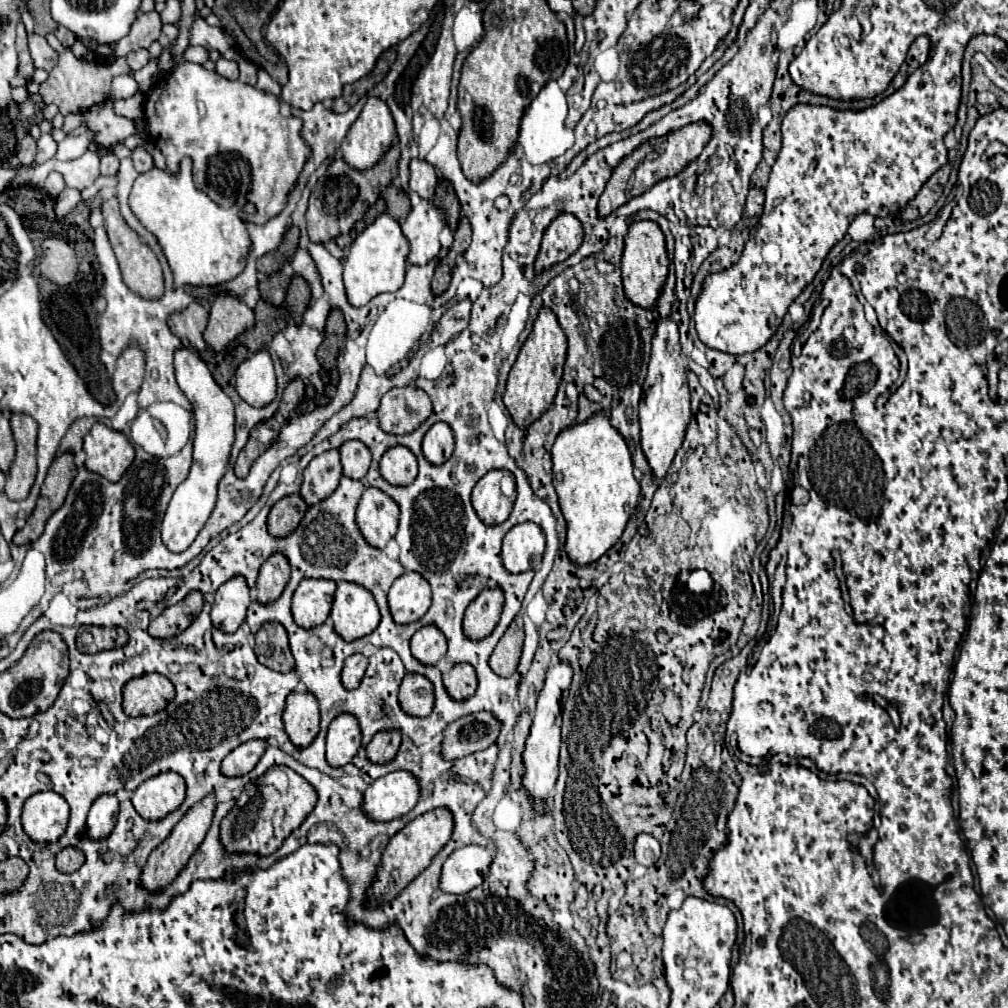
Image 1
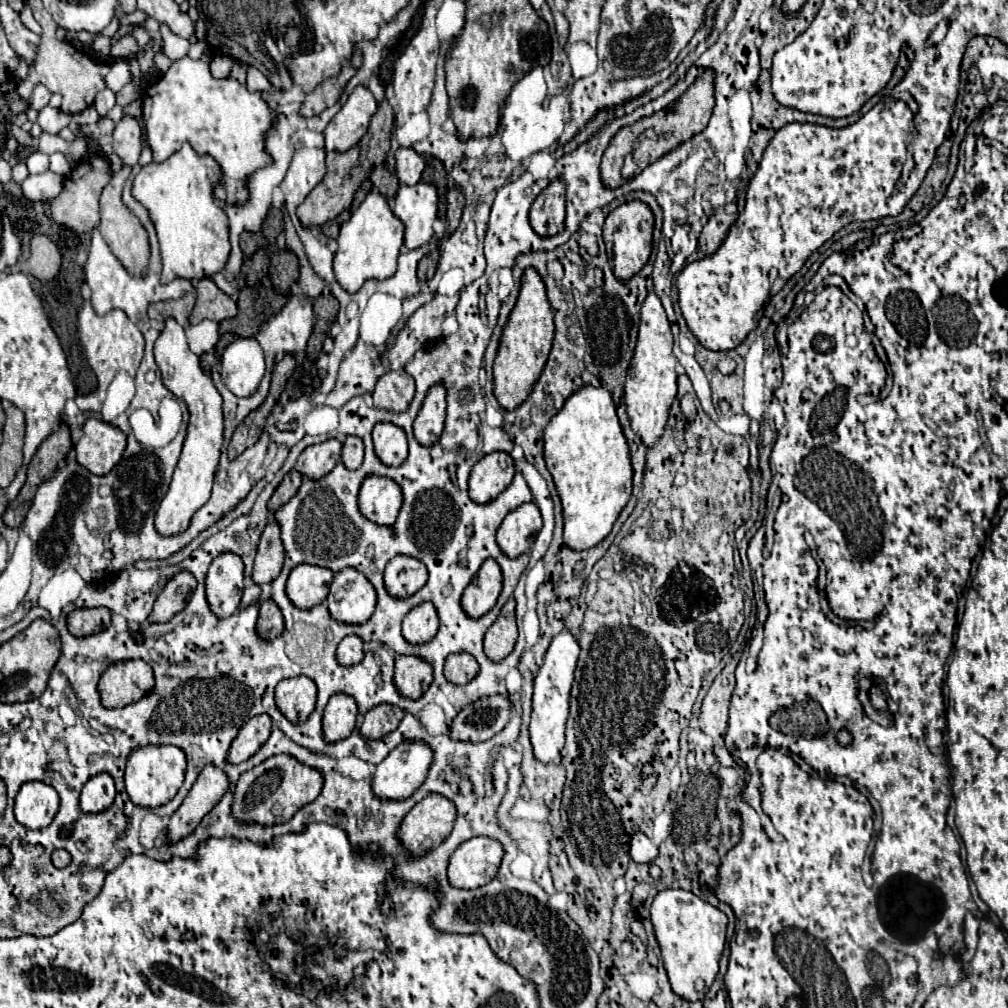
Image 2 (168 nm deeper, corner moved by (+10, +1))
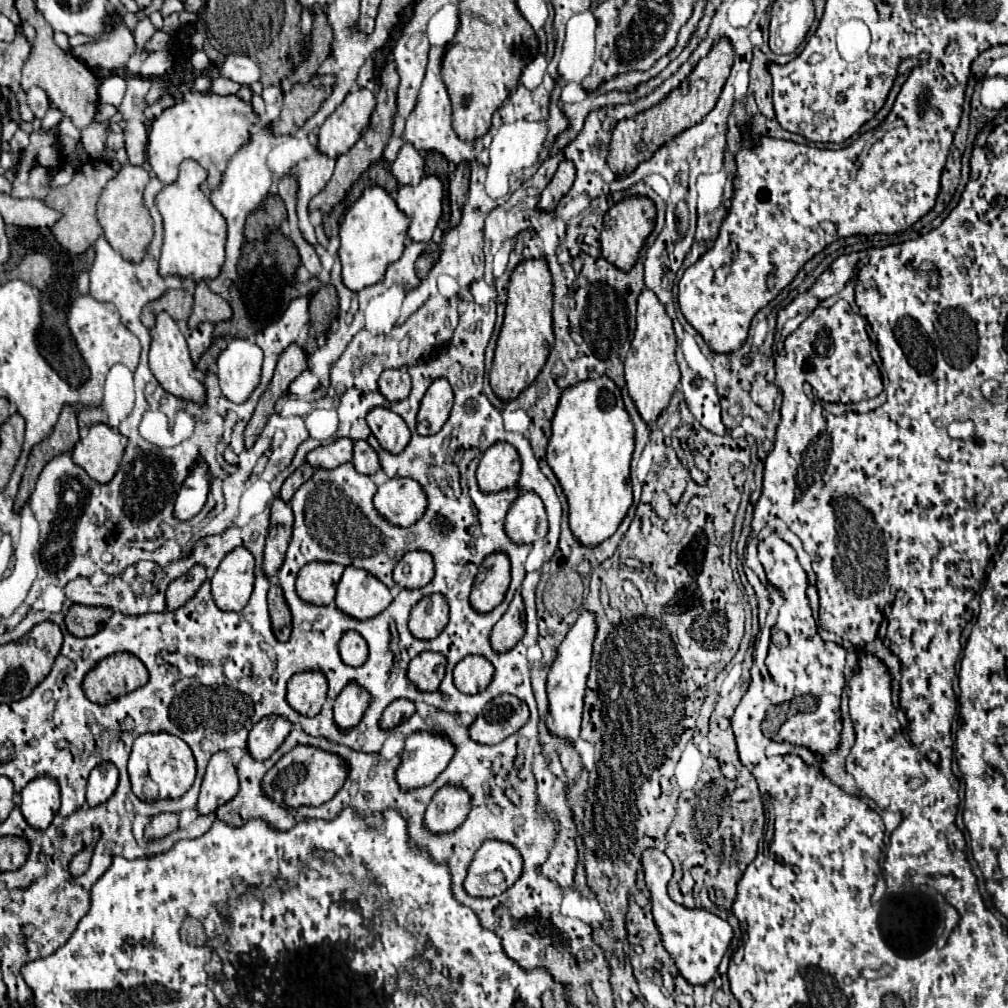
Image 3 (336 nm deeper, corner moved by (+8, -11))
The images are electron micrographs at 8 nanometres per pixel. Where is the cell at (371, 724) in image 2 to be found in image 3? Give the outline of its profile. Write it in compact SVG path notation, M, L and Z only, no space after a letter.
M392 701L384 713L382 713L382 719L380 719L380 727L382 729L396 729L400 723L404 723L406 719L410 719L414 715L414 703L410 701Z

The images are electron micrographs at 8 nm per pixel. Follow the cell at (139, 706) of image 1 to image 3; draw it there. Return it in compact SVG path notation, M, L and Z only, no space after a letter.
M118 653L100 661L84 681L84 693L92 703L108 705L110 701L136 691L148 683L148 671L130 653Z

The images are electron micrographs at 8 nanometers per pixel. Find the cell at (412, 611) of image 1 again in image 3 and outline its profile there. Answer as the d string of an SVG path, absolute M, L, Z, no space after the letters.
M406 553L394 567L394 583L402 589L420 589L434 579L434 563L428 553Z

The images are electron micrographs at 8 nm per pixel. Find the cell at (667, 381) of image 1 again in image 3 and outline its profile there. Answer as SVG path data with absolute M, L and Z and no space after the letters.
M644 289L638 297L636 331L624 367L626 367L628 393L640 417L646 421L650 429L654 427L660 413L670 405L670 399L680 383L680 369L674 359L674 349L676 349L676 335L672 329L672 321L666 315L664 305L658 301L658 297L650 289Z

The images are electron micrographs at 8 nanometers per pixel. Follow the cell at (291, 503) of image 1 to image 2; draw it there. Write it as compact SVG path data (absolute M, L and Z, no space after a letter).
M292 469L290 473L286 473L284 479L282 479L282 483L280 483L278 489L274 491L274 495L270 497L268 509L270 509L270 511L278 511L290 497L296 495L300 483L302 483L302 473L298 473L296 469Z

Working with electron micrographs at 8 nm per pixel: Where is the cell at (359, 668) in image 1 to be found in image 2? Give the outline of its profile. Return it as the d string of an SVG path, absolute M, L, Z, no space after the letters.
M346 635L338 645L338 663L348 667L348 665L360 663L362 657L364 657L362 639L356 637L356 635Z

